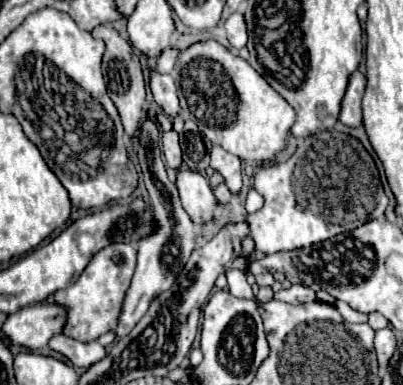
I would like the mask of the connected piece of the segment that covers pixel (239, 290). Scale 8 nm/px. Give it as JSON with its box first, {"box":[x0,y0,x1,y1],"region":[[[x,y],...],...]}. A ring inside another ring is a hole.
{"box":[227,269,255,301],"region":[[[239,269],[227,271],[227,281],[229,281],[229,285],[227,285],[227,287],[229,287],[229,293],[231,293],[231,295],[255,301],[253,289],[251,289],[251,285],[247,283],[247,279],[245,279],[245,273],[243,273],[243,271],[239,271]]]}

